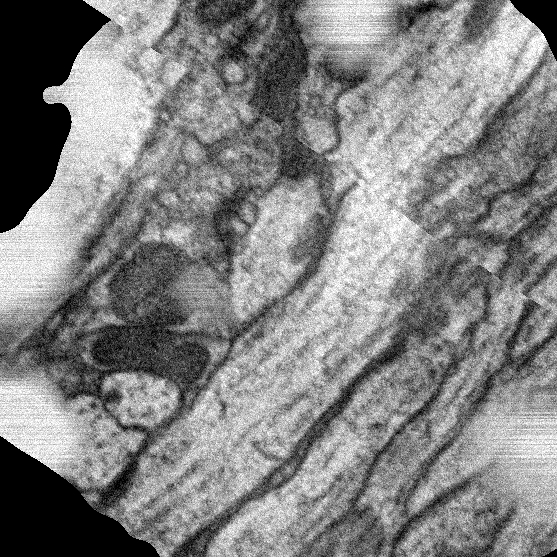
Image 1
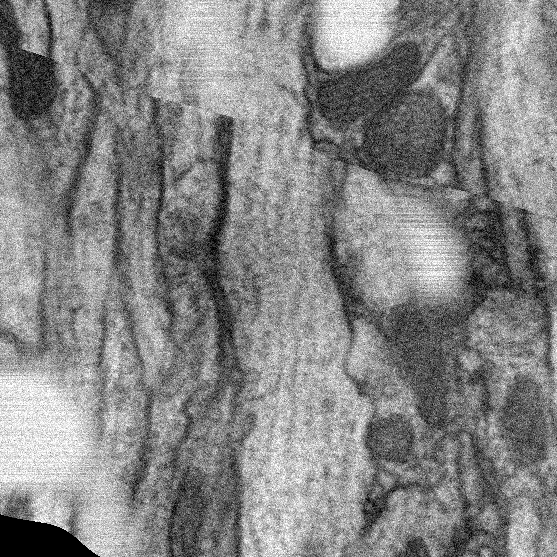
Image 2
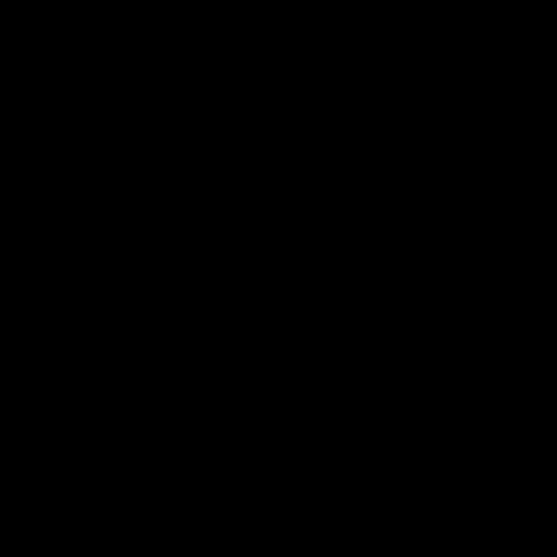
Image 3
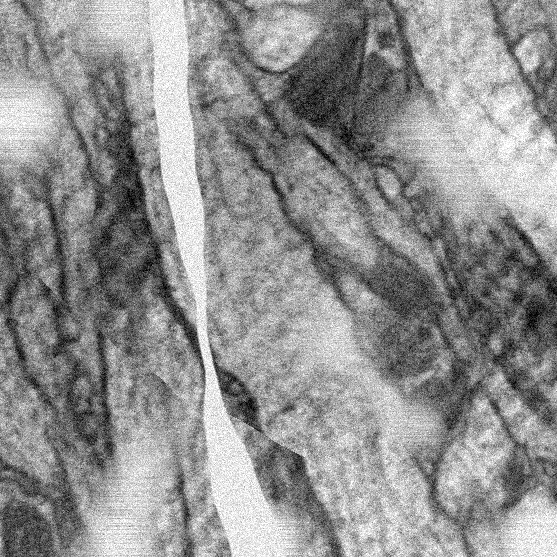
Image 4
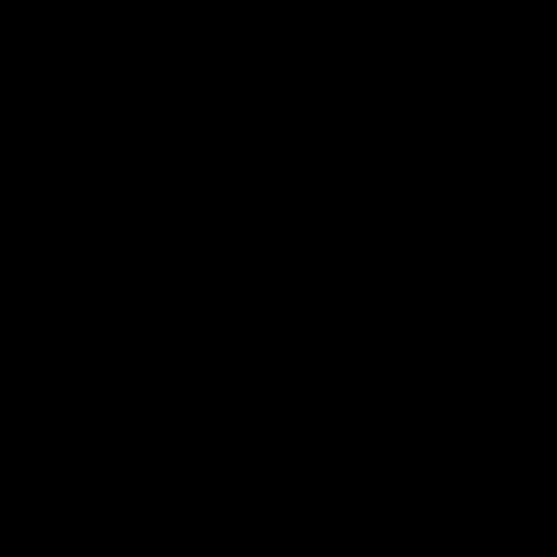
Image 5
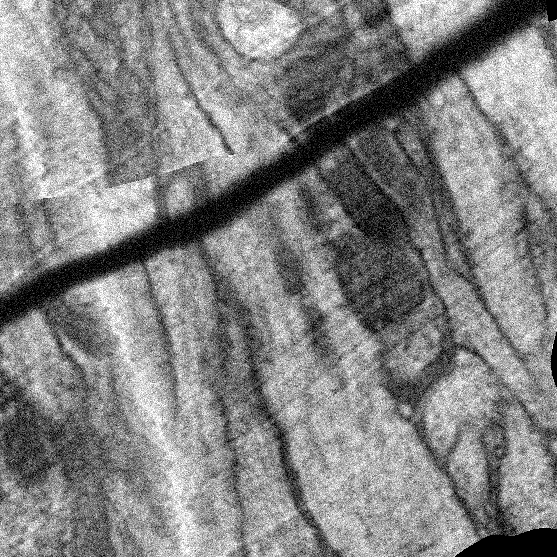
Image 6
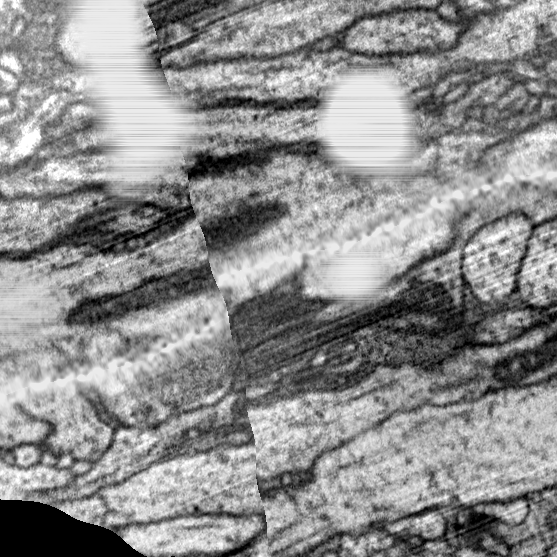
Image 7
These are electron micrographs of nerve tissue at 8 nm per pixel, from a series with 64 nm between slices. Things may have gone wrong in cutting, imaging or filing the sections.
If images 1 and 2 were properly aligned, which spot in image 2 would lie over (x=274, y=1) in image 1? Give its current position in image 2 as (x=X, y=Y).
(x=484, y=442)

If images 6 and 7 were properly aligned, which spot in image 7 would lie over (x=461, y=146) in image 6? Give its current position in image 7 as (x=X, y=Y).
(x=291, y=428)

